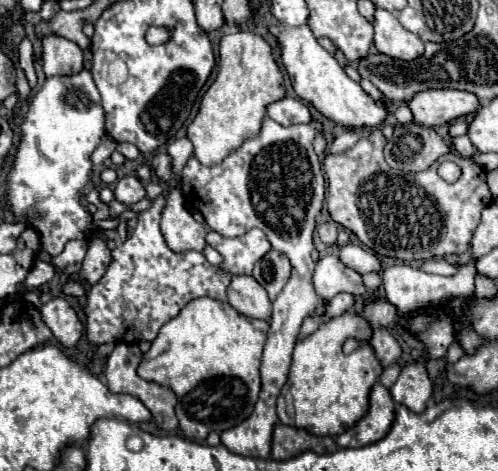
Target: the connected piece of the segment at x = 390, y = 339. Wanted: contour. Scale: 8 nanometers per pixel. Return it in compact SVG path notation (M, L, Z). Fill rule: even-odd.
M374 328L370 344L372 344L378 360L382 362L382 366L394 364L400 356L400 344L396 342L396 338L386 328Z

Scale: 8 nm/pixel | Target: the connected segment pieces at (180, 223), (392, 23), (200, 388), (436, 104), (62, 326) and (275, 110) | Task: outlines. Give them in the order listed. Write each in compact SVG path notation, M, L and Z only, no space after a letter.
M172 188L166 198L160 230L168 248L174 252L202 252L206 246L206 226L198 224L184 208L184 198L178 188Z
M376 8L374 12L374 46L380 54L398 60L416 60L424 52L424 42L408 32L396 18L396 14Z
M196 298L188 302L176 318L172 318L160 328L158 338L152 342L150 350L144 354L144 360L138 368L138 376L148 382L166 384L176 392L178 396L176 414L180 420L180 430L186 438L198 440L196 420L202 422L208 430L220 434L244 422L252 414L252 408L260 392L258 368L260 368L260 354L266 342L266 332L268 332L266 320L248 318L240 314L238 310L234 310L228 302L220 302L212 298Z
M426 90L408 102L414 120L422 126L442 126L480 108L480 98L462 90Z
M60 298L50 300L40 308L44 324L64 346L74 346L82 336L82 320L78 314Z
M282 98L278 102L272 102L268 106L268 116L272 120L276 120L282 126L290 126L290 124L306 124L308 120L312 120L310 110L296 98Z

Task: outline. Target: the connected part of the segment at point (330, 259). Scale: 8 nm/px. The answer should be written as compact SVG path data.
M332 254L316 262L314 288L322 300L330 300L340 292L348 292L354 296L362 296L366 292L362 276L354 268L342 264L340 258Z

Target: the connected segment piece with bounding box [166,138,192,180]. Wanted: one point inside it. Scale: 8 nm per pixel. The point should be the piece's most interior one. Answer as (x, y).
(180, 150)

